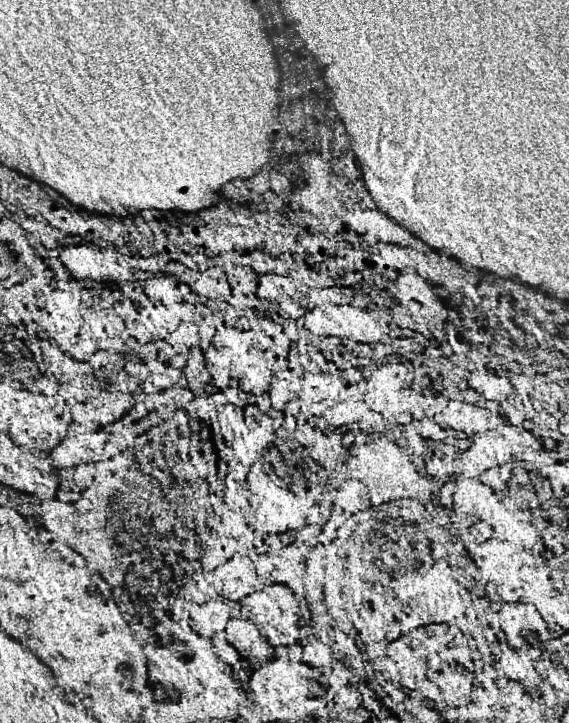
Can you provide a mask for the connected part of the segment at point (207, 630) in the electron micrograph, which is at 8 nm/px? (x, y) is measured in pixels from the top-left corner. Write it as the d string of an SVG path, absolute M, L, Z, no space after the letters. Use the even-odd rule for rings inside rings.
M213 598L201 606L191 606L191 628L203 638L223 632L229 622L229 606L221 598Z

